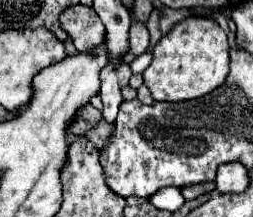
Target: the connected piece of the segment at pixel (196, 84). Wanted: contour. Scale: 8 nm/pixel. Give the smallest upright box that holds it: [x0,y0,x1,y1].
[143,17,229,101]

